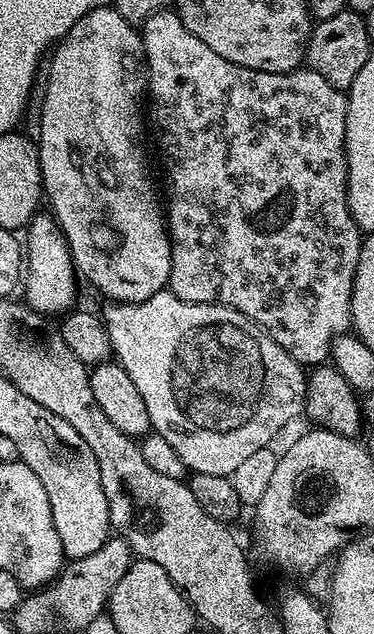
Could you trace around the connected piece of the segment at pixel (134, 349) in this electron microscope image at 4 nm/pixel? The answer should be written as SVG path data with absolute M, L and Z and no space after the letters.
M166 288L142 302L113 302L109 304L105 314L103 313L103 321L107 336L111 340L112 357L126 370L132 383L143 396L143 401L147 404L147 413L150 416L152 429L159 436L163 436L163 440L167 440L167 444L171 444L171 448L175 448L175 452L179 452L179 460L183 460L186 471L221 477L235 475L236 470L252 454L259 453L268 444L273 430L279 429L284 424L285 410L291 409L296 402L304 403L306 401L307 374L301 363L296 362L283 348L279 348L279 344L275 344L275 340L271 340L267 331L262 330L251 319L243 316L237 310L233 310L230 306L219 306L216 302L179 300L179 296L175 296L172 290Z

